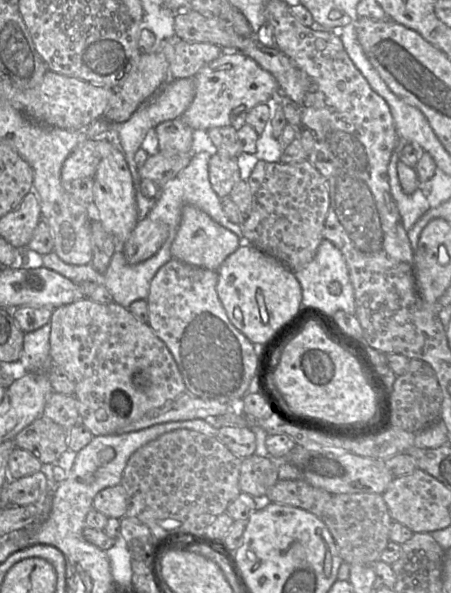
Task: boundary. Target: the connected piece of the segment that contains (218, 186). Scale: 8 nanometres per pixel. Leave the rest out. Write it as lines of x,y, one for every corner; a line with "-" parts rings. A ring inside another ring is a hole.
214,153
209,160
209,180
216,194
222,199
229,197
234,186
241,180
241,171
235,158

